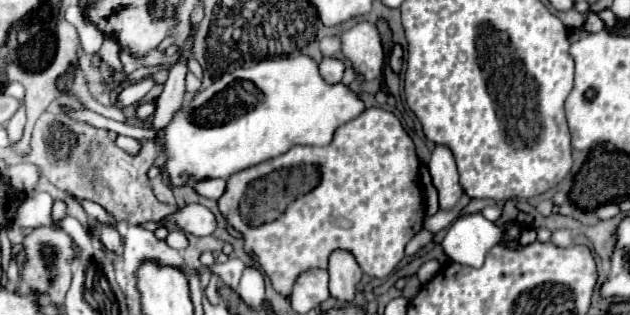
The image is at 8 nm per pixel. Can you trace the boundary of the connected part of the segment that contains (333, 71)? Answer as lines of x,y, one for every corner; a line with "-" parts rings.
323,59
319,65
319,73
329,85
339,83
343,77
343,71
345,71
345,65
339,59

